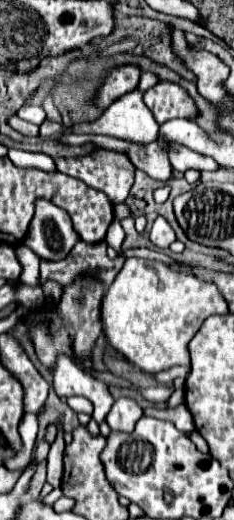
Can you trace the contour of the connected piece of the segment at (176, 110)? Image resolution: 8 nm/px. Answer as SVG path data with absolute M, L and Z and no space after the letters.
M161 81L143 93L143 103L153 113L155 121L163 125L169 119L195 121L199 117L199 107L191 95L173 81Z

